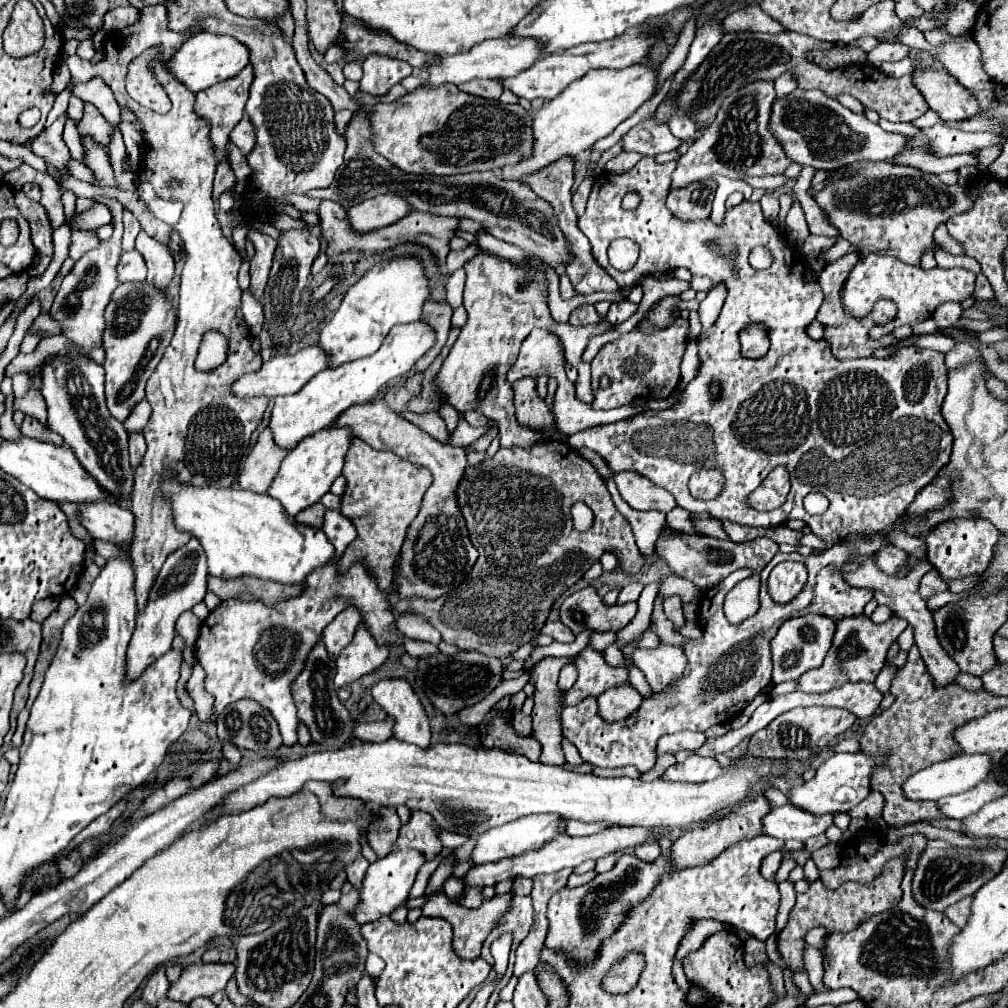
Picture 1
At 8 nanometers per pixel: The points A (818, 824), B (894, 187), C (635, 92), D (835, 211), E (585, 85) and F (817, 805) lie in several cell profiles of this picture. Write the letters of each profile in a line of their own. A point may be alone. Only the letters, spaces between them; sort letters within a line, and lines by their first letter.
A
B D
C E
F

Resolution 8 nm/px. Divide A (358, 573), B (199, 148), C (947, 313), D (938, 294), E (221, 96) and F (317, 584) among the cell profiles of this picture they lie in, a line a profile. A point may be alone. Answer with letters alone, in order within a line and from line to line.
A F
B
C
D
E

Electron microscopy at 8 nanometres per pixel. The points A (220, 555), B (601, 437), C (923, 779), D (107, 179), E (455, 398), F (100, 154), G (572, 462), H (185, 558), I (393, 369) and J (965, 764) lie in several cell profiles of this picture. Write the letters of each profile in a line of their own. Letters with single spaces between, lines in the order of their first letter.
A
B
C J
D F
E
G
H
I

